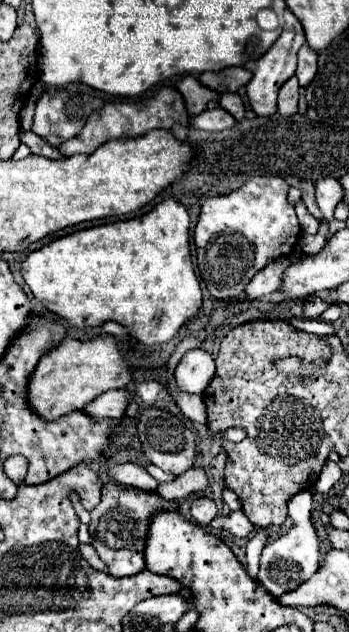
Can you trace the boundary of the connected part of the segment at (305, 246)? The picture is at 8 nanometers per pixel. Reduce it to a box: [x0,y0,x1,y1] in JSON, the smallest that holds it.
[298,219,328,253]

